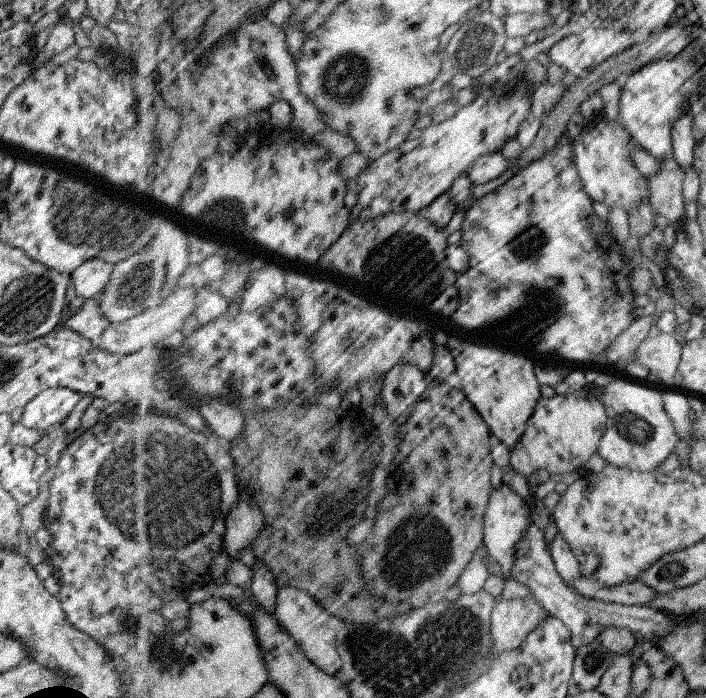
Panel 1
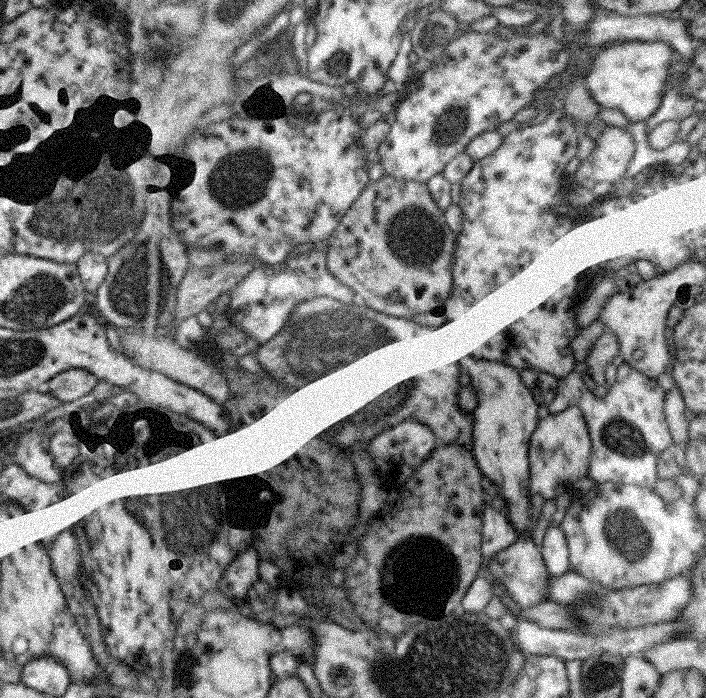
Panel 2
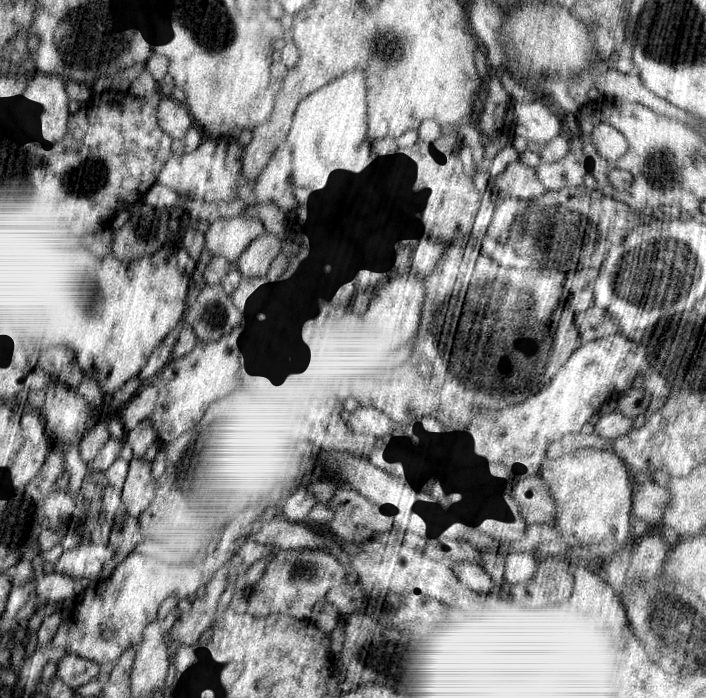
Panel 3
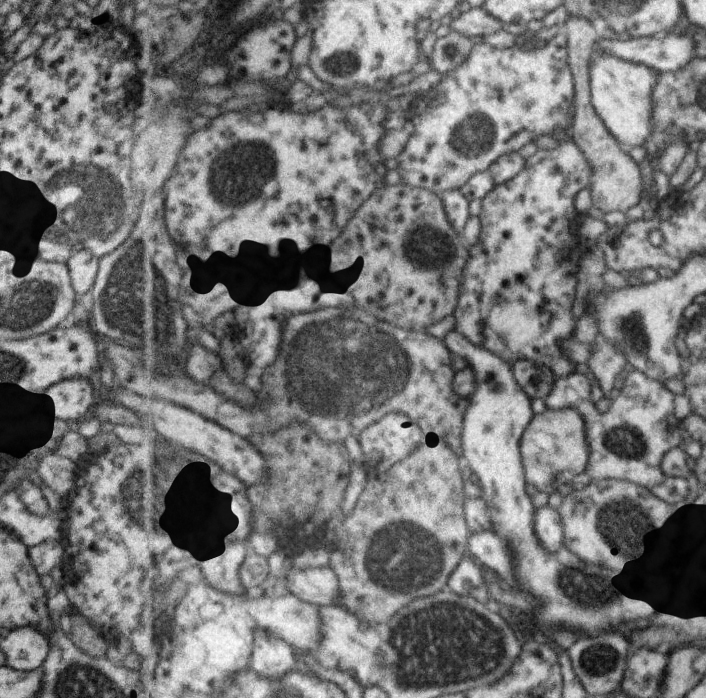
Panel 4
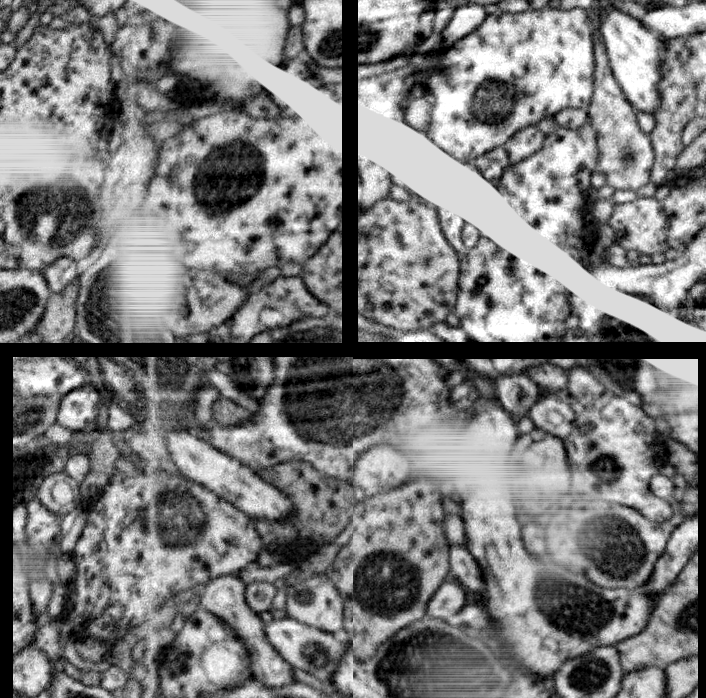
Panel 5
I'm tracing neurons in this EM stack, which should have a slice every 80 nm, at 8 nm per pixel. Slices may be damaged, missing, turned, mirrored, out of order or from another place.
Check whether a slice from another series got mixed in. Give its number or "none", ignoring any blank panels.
3

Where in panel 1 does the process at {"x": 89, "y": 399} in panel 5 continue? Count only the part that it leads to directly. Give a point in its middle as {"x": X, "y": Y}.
{"x": 49, "y": 407}

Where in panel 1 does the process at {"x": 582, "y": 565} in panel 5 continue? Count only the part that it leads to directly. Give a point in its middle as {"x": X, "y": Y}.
{"x": 618, "y": 523}

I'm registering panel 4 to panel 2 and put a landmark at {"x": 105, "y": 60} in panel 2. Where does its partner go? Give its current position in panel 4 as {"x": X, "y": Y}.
{"x": 120, "y": 86}

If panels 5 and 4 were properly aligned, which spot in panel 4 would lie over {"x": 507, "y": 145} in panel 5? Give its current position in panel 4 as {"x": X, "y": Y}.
{"x": 491, "y": 174}

